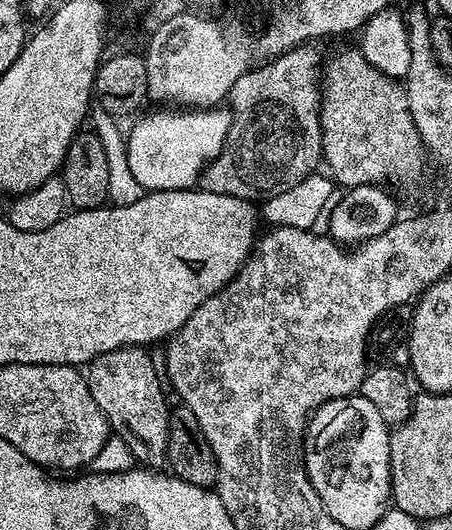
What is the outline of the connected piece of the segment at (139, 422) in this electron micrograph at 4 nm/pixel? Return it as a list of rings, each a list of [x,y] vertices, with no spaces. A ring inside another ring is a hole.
[[[133,345],[102,353],[87,364],[86,378],[94,401],[98,401],[98,409],[108,418],[109,428],[116,433],[129,431],[138,442],[160,453],[168,443],[170,406],[160,388],[161,372],[158,367],[156,372],[151,357],[144,351],[147,350],[143,346]]]

